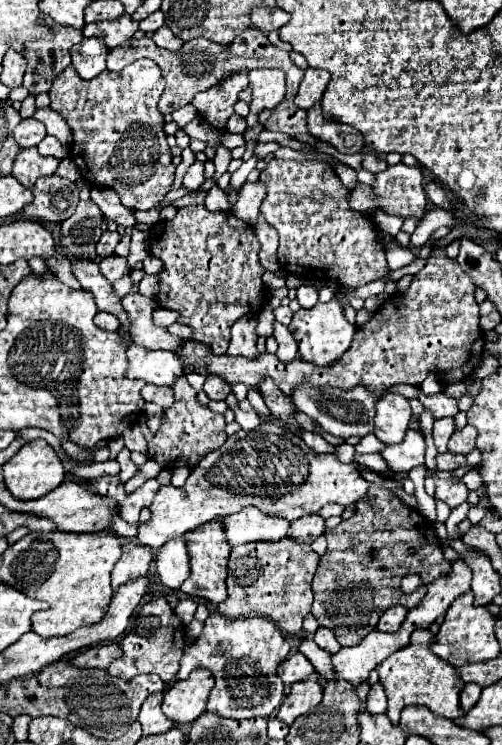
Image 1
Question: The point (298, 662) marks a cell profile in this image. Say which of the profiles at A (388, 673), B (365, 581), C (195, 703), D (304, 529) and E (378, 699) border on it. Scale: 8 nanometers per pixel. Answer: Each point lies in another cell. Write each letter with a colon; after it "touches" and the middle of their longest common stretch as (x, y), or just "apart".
A: apart
B: apart
C: apart
D: apart
E: apart

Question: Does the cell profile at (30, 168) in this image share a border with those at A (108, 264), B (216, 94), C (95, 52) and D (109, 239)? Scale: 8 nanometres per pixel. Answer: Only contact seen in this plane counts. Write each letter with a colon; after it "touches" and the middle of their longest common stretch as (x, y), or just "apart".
A: apart
B: apart
C: apart
D: apart

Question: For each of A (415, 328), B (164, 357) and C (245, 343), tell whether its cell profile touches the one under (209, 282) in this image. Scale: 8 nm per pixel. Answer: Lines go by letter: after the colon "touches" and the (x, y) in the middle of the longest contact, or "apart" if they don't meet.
A: touches (208, 346)
B: apart
C: touches (231, 327)

